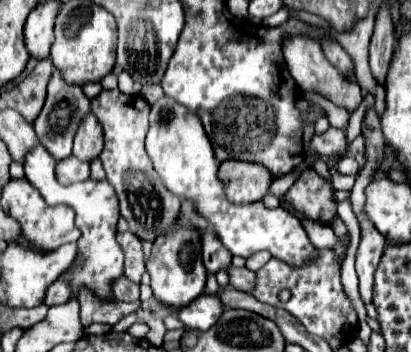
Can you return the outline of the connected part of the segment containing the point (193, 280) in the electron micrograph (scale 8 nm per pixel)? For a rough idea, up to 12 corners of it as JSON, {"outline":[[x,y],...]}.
{"outline":[[200,232],[156,238],[146,270],[158,302],[188,306],[204,292]]}

